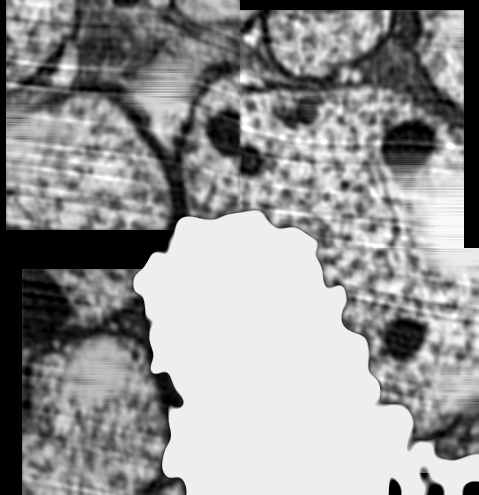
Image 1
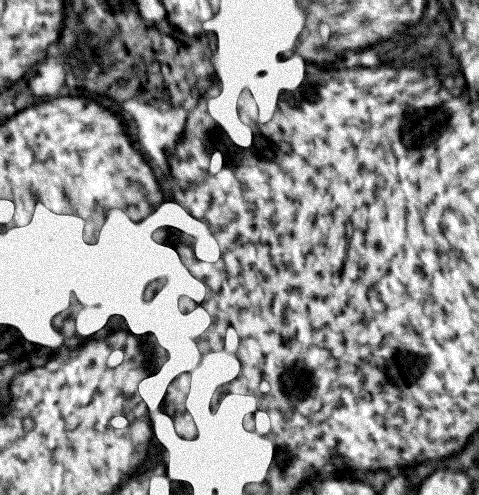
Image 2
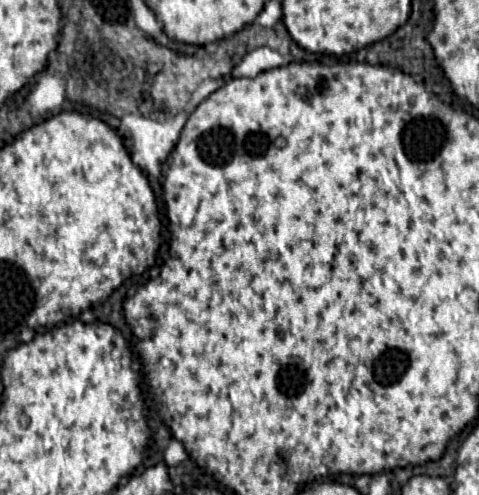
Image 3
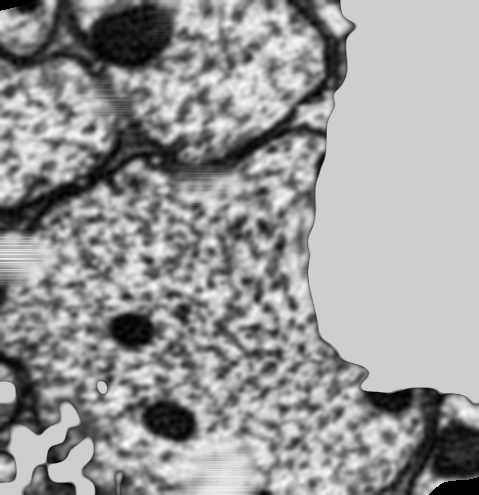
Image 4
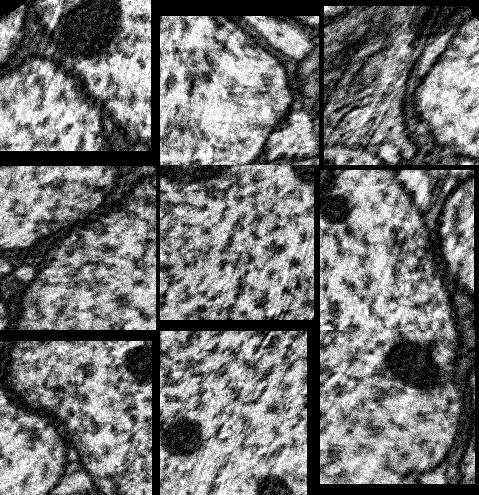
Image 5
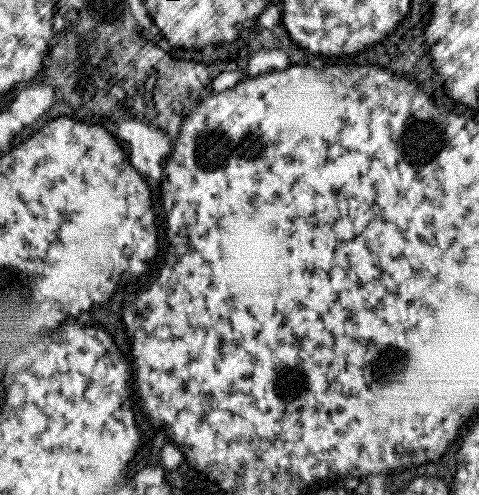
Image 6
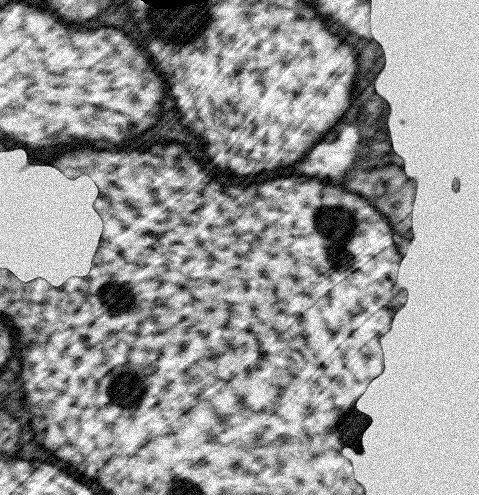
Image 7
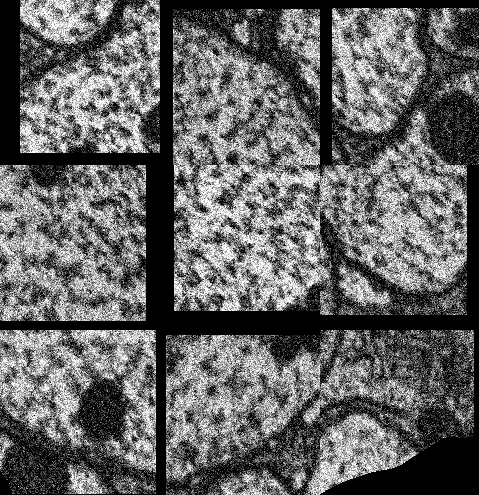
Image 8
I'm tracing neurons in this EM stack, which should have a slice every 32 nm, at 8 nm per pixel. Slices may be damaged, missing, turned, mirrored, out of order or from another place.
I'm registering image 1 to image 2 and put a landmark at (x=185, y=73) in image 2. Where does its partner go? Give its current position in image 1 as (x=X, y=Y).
(x=190, y=61)

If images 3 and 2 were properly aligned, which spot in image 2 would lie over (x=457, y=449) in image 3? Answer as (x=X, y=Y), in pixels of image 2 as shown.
(x=477, y=445)

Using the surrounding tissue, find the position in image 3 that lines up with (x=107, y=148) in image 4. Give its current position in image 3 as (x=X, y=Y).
(x=107, y=335)

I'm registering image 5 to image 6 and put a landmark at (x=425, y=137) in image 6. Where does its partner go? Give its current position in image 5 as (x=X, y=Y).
(x=418, y=367)

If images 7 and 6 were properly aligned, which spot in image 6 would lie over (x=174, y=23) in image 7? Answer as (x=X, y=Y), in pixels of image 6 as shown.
(x=9, y=308)

